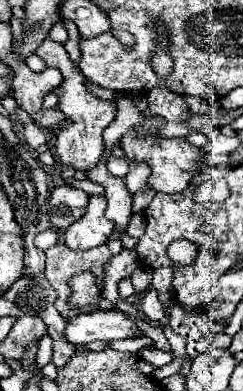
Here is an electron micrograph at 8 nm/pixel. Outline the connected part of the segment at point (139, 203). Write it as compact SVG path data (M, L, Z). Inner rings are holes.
M149 189L145 192L139 192L132 198L132 211L133 213L143 213L149 206L151 200L157 192Z

